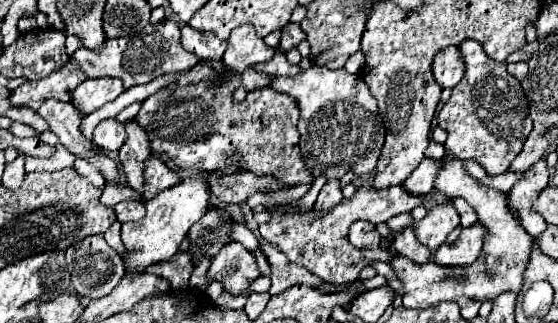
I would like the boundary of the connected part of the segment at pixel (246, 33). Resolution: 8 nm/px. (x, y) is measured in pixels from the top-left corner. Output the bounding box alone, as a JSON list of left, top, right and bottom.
[223,25,275,71]

